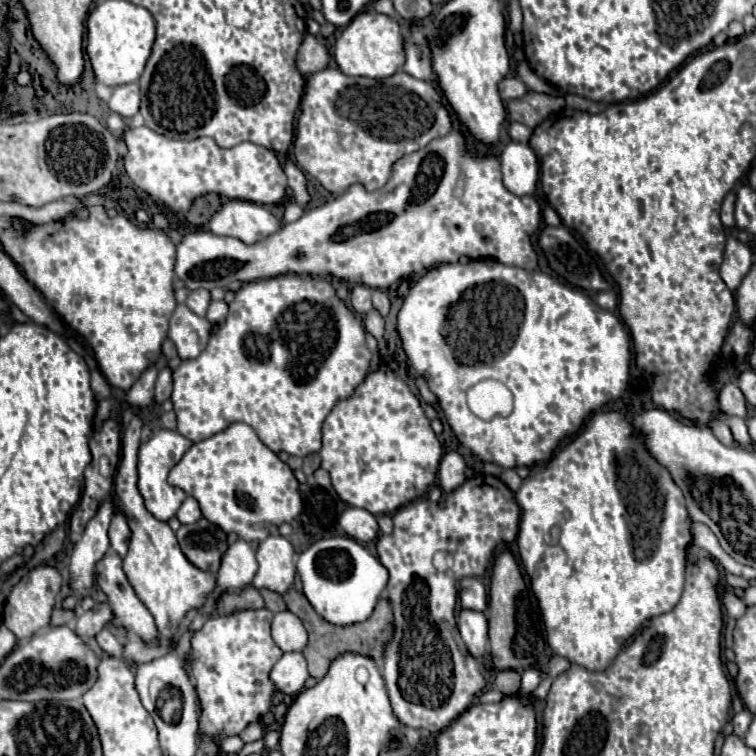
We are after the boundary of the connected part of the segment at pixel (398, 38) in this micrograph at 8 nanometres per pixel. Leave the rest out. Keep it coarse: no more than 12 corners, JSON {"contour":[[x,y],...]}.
{"contour":[[361,12],[335,42],[347,76],[387,78],[403,68],[401,26]]}

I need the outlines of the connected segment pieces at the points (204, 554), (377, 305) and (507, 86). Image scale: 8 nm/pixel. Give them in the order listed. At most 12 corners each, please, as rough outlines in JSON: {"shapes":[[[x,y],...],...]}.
{"shapes":[[[207,518],[181,526],[183,554],[217,572],[229,548],[227,532]],[[373,290],[373,308],[389,314],[391,302],[385,292]],[[517,76],[499,82],[505,102],[521,98],[527,86]]]}

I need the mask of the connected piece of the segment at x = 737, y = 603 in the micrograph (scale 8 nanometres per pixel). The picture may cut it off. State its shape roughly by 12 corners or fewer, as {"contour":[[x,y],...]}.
{"contour":[[723,590],[721,602],[733,618],[747,606],[733,590]]}

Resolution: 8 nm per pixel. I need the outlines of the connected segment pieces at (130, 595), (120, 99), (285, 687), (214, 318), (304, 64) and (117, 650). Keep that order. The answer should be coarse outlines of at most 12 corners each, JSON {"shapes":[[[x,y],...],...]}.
{"shapes":[[[115,550],[95,566],[99,588],[125,626],[145,644],[155,622],[135,596]],[[139,84],[117,86],[109,108],[127,120],[139,112]],[[285,652],[269,672],[283,696],[297,696],[309,678],[301,652]],[[225,302],[209,304],[207,320],[213,326],[223,324],[227,316]],[[305,36],[295,66],[303,76],[329,64],[327,48]],[[103,630],[95,636],[103,652],[121,656],[123,646],[111,634]]]}

